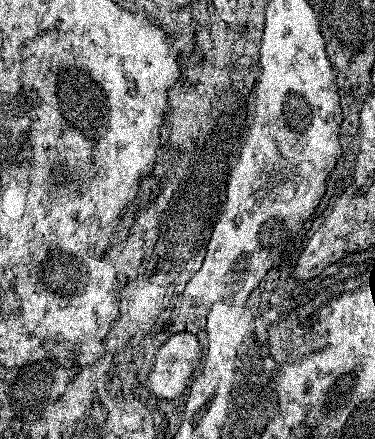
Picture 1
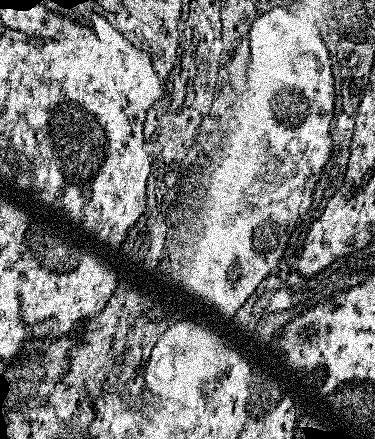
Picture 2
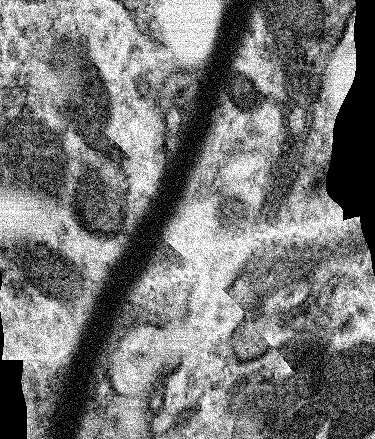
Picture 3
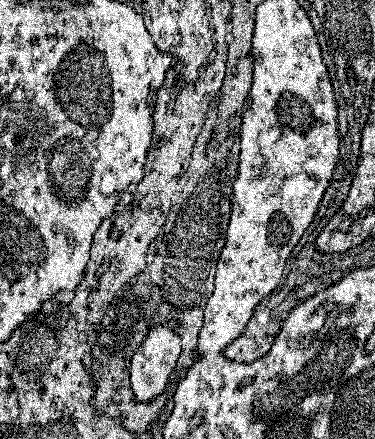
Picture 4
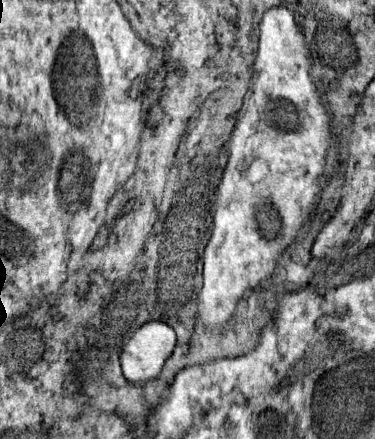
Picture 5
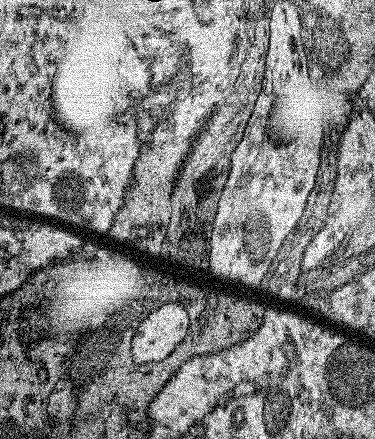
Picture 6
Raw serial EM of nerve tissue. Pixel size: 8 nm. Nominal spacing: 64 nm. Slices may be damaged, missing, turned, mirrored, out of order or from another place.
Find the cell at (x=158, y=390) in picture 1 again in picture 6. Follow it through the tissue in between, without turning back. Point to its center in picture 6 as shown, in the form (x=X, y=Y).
(x=157, y=336)

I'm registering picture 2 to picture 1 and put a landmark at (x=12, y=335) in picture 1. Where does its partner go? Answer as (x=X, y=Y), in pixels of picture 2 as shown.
(x=4, y=323)

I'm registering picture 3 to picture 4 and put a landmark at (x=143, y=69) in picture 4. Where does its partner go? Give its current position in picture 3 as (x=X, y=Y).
(x=129, y=58)

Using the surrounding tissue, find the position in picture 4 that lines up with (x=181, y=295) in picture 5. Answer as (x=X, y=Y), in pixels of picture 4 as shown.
(x=189, y=299)

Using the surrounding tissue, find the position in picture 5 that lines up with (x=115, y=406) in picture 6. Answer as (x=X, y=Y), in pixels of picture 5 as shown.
(x=116, y=420)

